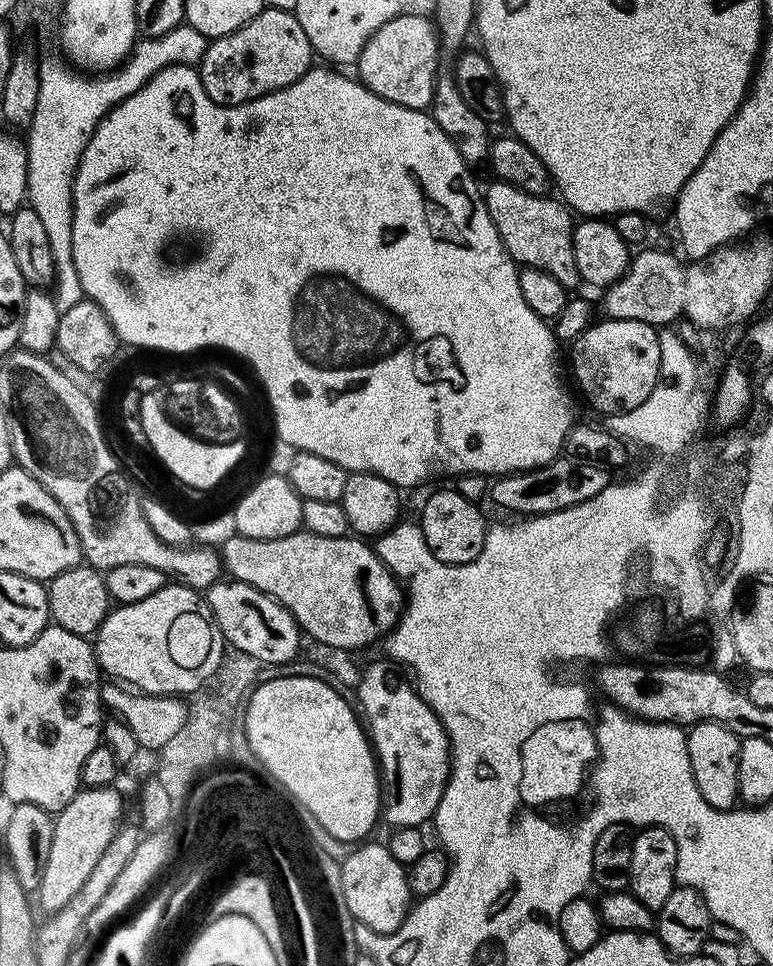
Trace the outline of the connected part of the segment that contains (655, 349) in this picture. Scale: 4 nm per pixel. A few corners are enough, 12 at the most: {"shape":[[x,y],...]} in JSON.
{"shape":[[593,323],[572,372],[605,417],[642,406],[666,352],[657,325]]}

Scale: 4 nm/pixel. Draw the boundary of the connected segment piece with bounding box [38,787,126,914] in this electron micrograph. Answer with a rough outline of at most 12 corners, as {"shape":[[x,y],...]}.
{"shape":[[115,787],[84,788],[54,820],[45,913],[79,890],[125,819]]}

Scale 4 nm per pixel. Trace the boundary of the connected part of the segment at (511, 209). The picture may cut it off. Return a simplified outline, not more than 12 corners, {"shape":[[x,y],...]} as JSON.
{"shape":[[493,179],[486,210],[510,258],[576,290],[573,213]]}

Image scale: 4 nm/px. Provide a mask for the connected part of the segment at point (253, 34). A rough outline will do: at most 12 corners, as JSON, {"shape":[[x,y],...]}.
{"shape":[[265,7],[198,65],[215,104],[245,104],[313,67],[295,11]]}

